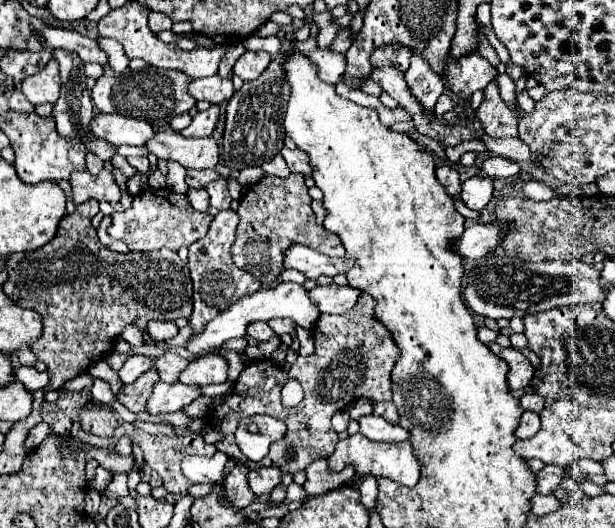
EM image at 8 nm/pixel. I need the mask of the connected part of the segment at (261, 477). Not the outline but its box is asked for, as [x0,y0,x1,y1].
[248,467,282,497]

